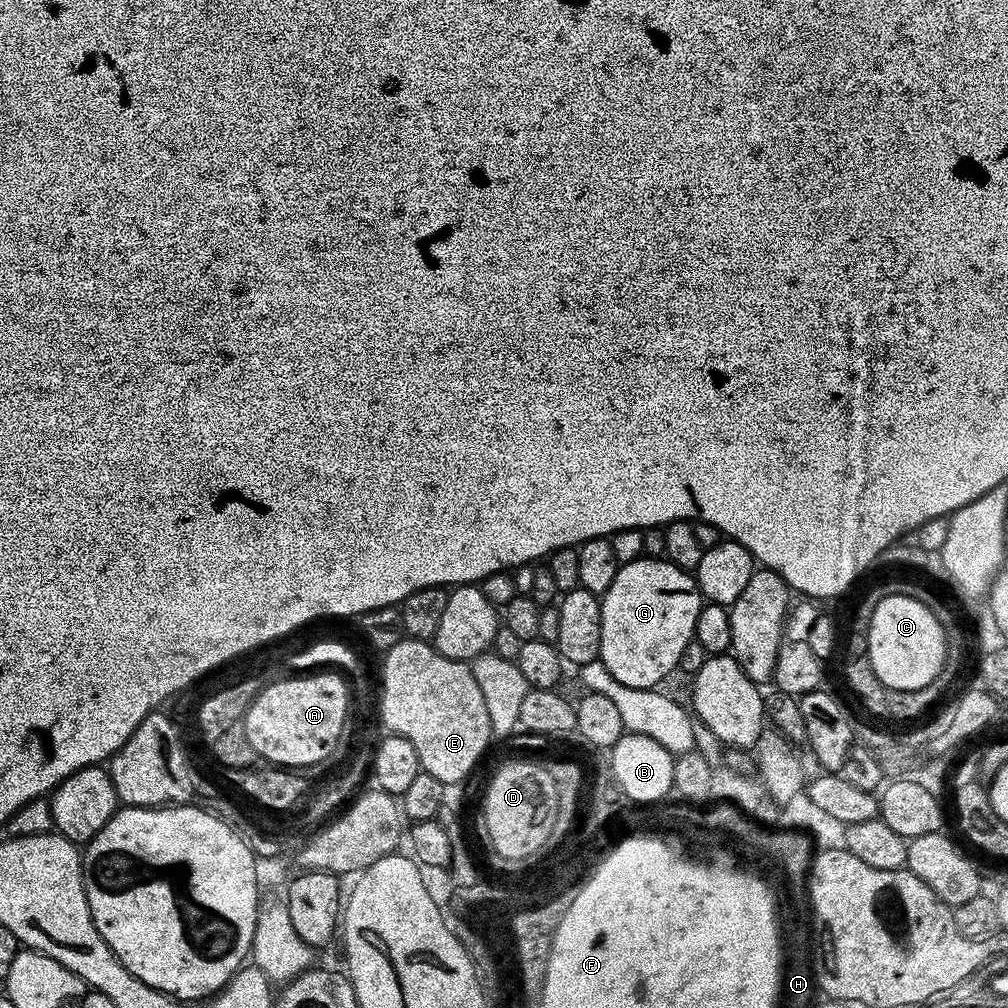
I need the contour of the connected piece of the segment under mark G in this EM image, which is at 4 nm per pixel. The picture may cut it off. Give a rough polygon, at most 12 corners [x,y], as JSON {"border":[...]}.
{"border":[[622,564],[599,660],[625,686],[679,669],[702,607],[691,571]]}

